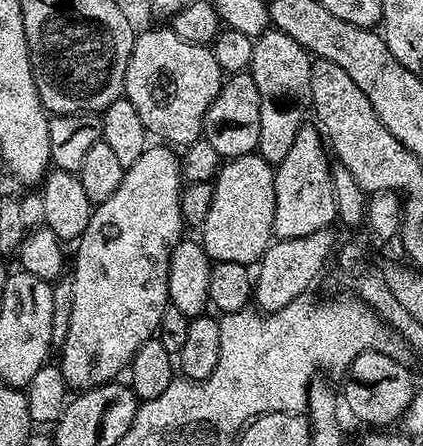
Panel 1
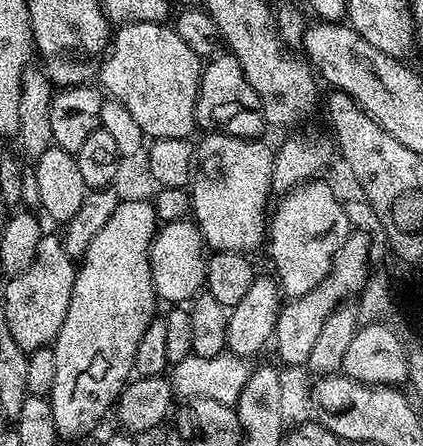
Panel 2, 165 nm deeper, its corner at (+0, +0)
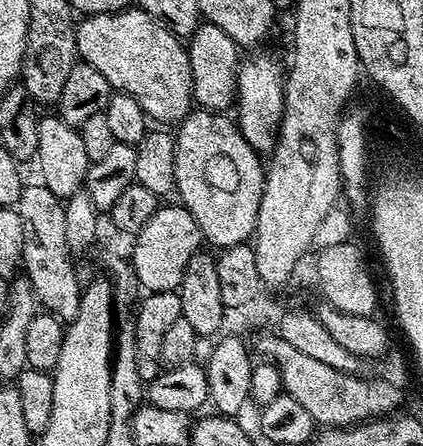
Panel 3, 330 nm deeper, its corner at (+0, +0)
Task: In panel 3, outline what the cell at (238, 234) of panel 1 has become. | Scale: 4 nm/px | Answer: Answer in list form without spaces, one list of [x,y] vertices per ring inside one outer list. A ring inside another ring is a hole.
[[[193,110],[180,121],[178,127],[175,129],[174,135],[176,137],[176,153],[174,154],[174,174],[176,175],[175,191],[180,192],[179,203],[187,212],[194,218],[194,222],[198,222],[200,227],[201,237],[205,241],[208,240],[212,244],[217,244],[217,249],[223,250],[234,246],[235,244],[242,244],[253,239],[256,231],[256,219],[258,218],[258,206],[262,202],[262,190],[264,189],[264,173],[266,171],[265,165],[262,163],[261,157],[250,146],[250,142],[246,142],[246,138],[240,133],[237,121],[235,119],[227,120],[227,115],[219,112],[209,112],[207,110]]]

